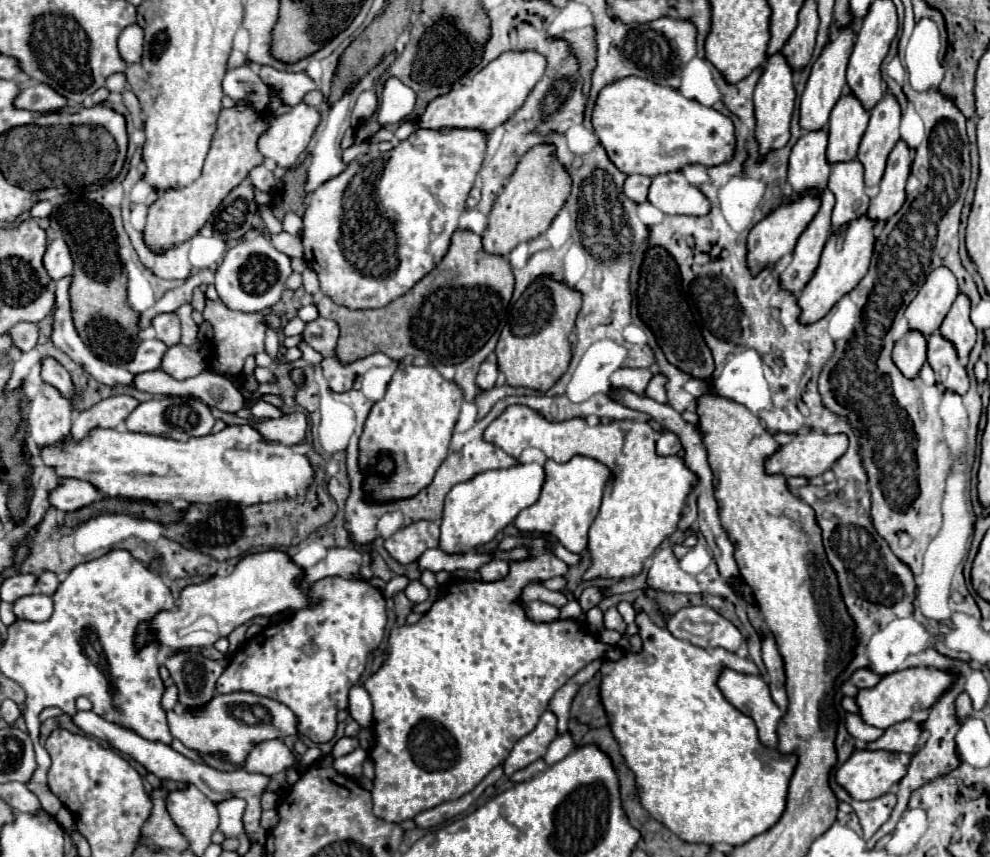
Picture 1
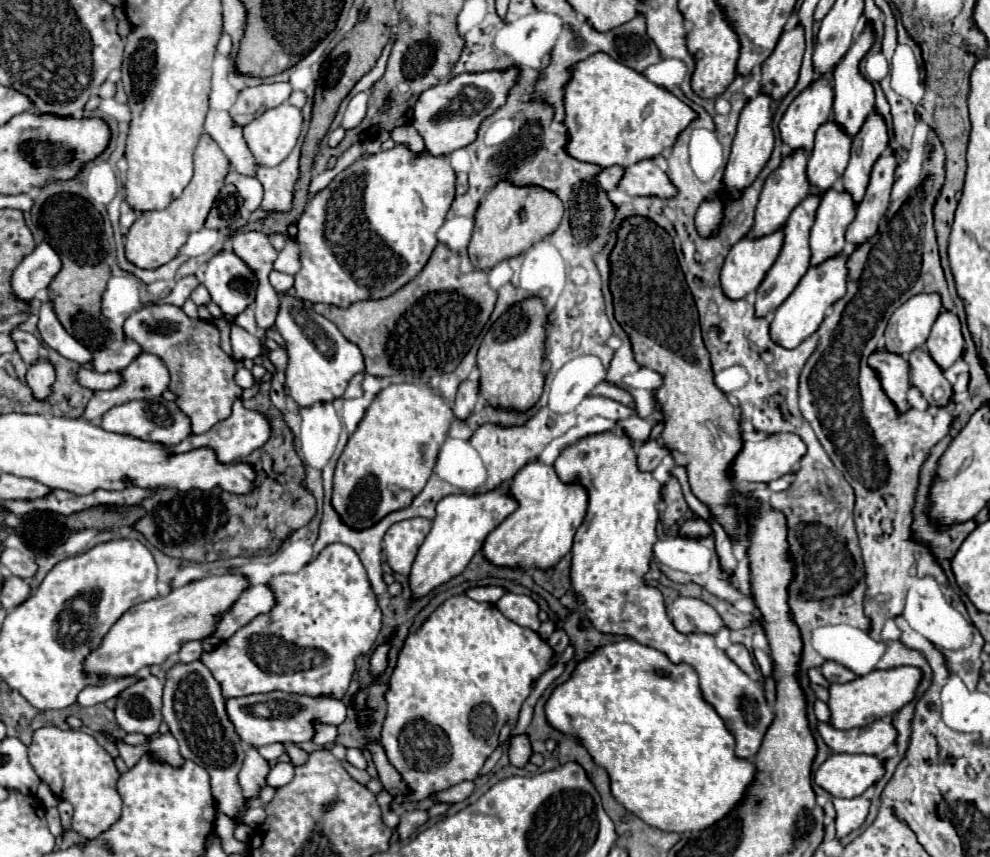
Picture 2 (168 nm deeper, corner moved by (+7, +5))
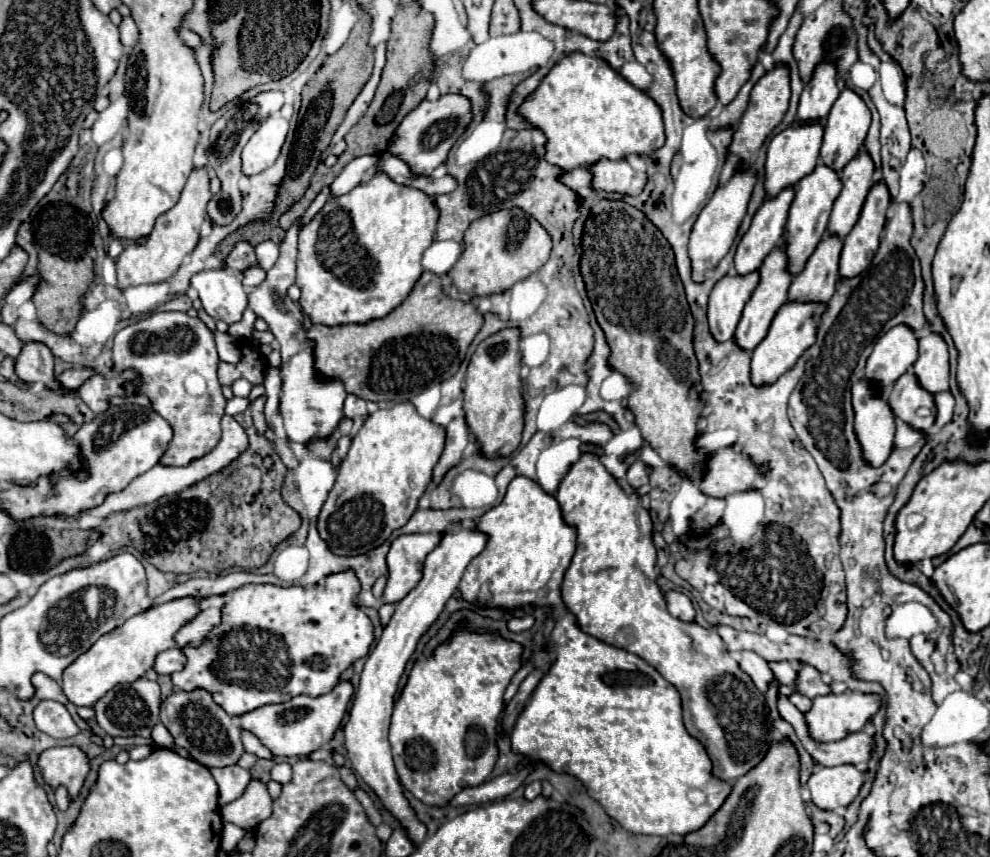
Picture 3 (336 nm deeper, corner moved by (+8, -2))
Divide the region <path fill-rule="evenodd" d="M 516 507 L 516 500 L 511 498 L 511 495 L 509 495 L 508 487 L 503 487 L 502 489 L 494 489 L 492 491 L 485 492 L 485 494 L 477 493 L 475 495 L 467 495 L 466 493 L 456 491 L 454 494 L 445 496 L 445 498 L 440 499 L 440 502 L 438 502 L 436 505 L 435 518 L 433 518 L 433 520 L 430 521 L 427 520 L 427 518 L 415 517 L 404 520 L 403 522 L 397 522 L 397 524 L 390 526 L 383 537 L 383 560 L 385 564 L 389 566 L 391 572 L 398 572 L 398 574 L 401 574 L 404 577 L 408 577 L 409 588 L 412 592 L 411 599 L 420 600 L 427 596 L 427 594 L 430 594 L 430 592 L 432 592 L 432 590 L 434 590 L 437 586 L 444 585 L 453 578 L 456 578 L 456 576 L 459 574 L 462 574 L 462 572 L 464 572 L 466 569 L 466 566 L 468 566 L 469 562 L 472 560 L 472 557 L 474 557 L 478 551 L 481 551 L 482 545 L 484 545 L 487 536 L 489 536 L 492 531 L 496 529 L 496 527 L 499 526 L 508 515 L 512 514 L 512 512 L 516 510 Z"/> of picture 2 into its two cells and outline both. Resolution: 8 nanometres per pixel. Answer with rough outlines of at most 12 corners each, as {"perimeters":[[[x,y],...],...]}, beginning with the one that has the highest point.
{"perimeters":[[[508,487],[440,499],[412,600],[462,574],[516,510]],[[415,517],[390,526],[383,560],[409,577],[431,521]]]}

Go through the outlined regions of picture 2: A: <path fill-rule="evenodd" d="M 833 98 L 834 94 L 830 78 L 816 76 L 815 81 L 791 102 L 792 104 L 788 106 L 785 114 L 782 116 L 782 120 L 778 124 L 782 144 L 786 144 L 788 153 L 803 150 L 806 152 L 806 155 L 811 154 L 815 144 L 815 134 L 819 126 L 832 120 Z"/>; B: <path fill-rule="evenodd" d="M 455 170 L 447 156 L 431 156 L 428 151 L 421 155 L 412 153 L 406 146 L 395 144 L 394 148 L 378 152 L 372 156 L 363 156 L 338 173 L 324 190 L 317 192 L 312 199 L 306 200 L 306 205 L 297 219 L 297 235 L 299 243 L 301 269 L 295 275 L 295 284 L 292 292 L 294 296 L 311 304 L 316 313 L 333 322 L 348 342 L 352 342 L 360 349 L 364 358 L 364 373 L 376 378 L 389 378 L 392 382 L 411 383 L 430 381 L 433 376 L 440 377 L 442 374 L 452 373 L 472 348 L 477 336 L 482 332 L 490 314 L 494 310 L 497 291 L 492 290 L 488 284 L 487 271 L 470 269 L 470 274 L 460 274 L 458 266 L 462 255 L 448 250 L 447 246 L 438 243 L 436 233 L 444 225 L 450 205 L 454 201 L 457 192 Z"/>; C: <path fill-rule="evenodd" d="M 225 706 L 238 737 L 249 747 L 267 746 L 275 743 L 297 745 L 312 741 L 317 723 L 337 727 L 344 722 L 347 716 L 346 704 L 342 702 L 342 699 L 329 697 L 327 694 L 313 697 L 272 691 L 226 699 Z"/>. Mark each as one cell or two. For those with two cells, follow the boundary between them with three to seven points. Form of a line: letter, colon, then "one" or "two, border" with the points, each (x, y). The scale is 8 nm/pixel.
A: one
B: two, border (438, 243), (416, 275), (389, 295), (355, 301), (345, 307), (320, 302), (312, 306)
C: one

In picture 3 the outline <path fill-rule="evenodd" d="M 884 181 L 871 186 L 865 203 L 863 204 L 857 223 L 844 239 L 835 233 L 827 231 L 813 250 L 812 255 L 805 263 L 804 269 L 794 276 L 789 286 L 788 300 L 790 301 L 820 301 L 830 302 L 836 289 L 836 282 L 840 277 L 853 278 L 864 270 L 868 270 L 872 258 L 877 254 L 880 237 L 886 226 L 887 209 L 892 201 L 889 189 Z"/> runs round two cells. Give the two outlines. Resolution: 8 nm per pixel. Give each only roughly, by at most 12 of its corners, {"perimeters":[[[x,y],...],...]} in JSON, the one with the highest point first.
{"perimeters":[[[871,186],[857,223],[842,239],[840,277],[868,270],[892,201]],[[827,231],[789,286],[790,301],[830,302],[842,239]]]}

